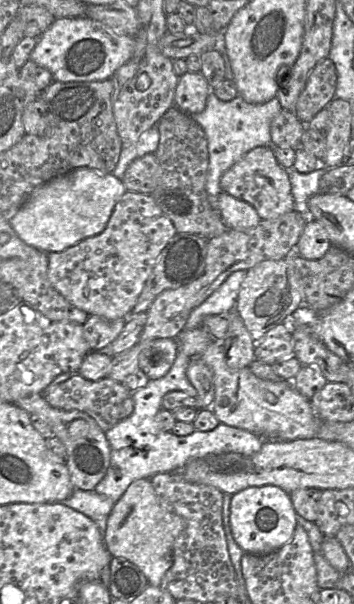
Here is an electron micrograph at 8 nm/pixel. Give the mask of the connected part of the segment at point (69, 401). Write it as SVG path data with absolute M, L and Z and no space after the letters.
M75 374L67 381L57 385L53 391L45 394L46 401L54 408L64 411L78 410L92 417L103 432L107 432L120 422L120 413L123 401L131 396L132 392L124 383L108 377L98 381L85 379Z

